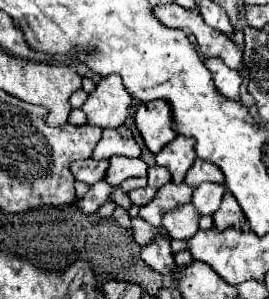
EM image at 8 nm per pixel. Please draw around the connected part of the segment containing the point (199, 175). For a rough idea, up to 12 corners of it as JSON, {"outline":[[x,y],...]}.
{"outline":[[195,159],[185,183],[193,189],[205,181],[225,183],[221,169]]}

